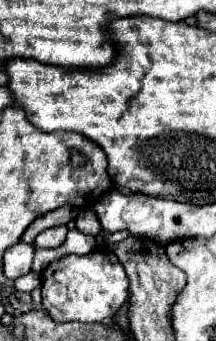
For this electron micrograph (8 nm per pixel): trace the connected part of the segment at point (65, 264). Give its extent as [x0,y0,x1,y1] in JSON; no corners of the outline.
[42,251,128,323]

